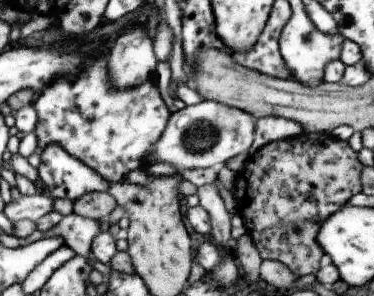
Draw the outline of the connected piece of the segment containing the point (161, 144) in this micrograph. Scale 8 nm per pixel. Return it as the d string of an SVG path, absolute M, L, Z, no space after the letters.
M208 99L195 105L186 105L170 115L163 135L160 135L151 148L152 152L144 154L141 159L145 167L166 163L180 171L205 169L217 162L226 164L238 154L249 153L253 143L255 120L256 118L247 112Z

